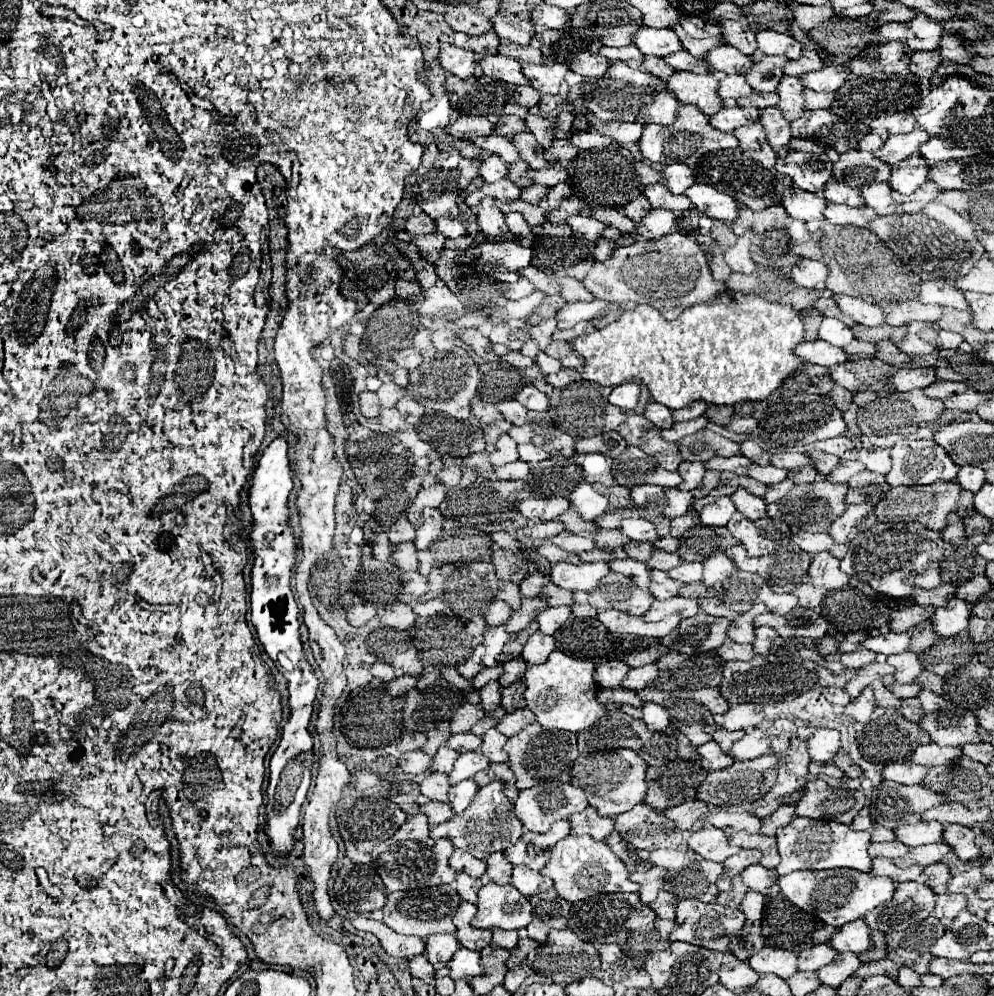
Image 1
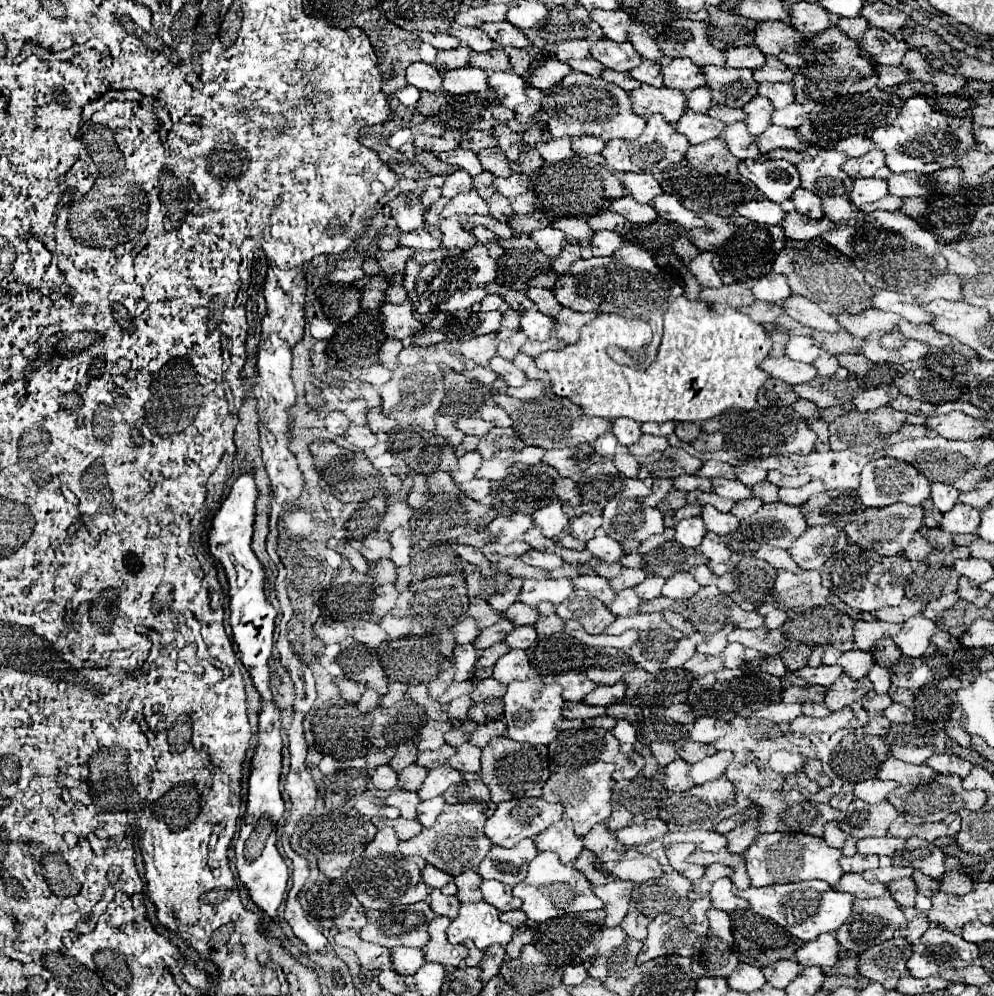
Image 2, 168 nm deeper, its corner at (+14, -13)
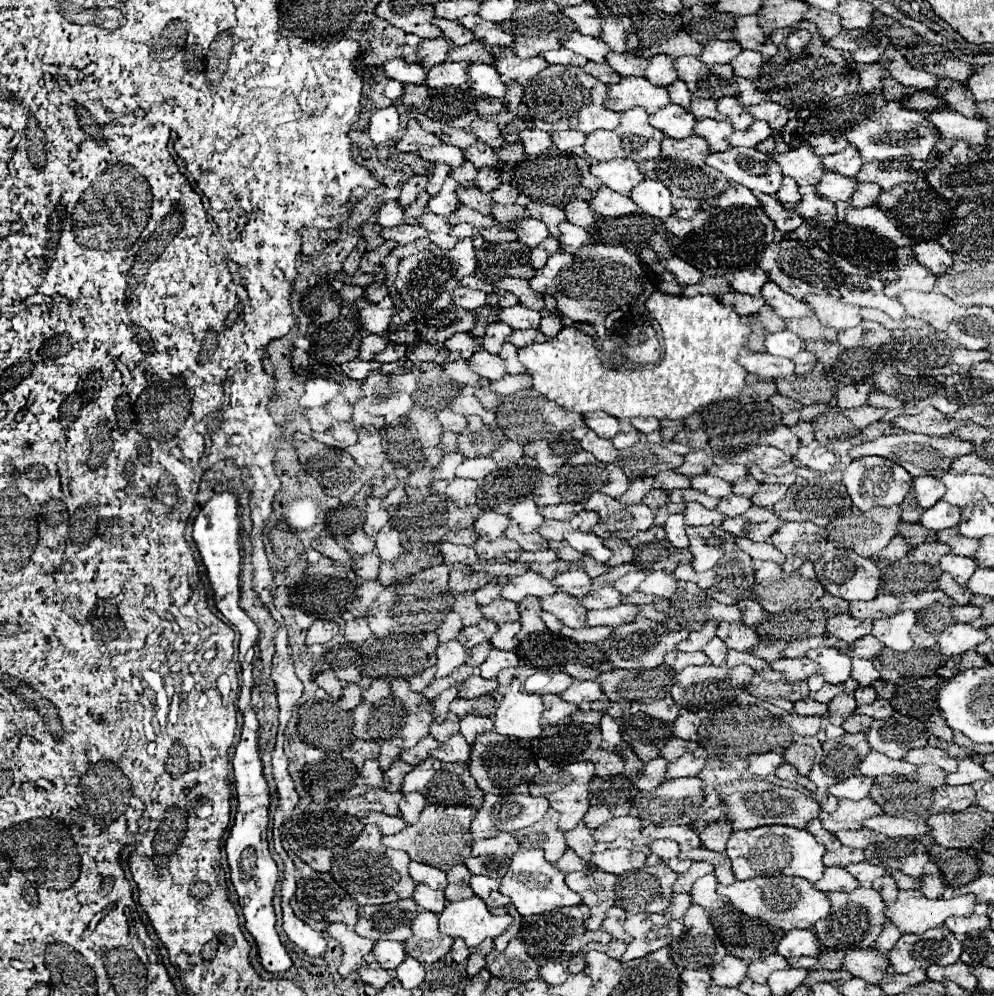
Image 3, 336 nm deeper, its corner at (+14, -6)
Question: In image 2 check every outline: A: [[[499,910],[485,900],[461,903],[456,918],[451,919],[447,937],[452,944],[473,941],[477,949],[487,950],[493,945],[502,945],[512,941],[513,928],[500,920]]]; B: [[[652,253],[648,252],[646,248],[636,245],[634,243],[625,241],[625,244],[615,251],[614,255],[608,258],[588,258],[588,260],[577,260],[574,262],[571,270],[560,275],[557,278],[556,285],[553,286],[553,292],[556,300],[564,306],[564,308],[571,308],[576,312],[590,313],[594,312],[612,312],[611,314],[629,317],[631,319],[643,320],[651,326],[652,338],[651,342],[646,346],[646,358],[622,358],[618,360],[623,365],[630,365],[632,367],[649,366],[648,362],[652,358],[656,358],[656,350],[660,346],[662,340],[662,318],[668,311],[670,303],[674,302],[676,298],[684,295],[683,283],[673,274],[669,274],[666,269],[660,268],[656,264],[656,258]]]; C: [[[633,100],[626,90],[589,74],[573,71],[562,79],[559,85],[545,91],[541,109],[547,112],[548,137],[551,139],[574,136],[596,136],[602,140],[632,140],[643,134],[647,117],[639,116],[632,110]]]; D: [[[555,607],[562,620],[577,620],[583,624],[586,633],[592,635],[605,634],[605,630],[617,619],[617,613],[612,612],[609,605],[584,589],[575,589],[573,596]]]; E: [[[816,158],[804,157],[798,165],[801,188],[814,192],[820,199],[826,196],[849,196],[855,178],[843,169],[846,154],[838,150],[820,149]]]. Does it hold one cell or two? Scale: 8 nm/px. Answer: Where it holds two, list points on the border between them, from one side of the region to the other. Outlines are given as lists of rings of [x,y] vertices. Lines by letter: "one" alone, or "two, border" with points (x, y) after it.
A: one
B: one
C: one
D: one
E: one

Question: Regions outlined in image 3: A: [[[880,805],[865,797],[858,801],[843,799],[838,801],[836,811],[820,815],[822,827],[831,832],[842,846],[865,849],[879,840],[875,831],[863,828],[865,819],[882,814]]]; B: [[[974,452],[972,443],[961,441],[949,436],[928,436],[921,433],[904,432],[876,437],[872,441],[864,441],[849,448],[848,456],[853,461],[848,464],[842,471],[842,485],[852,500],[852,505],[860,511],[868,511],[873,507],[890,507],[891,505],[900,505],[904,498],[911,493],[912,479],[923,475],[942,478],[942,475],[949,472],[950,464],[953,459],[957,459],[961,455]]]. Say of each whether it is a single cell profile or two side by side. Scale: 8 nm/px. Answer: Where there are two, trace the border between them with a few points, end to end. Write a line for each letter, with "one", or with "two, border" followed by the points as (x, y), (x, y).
A: two, border (862, 828), (839, 829), (833, 834)
B: two, border (853, 459), (866, 455), (885, 457), (900, 464), (913, 477)

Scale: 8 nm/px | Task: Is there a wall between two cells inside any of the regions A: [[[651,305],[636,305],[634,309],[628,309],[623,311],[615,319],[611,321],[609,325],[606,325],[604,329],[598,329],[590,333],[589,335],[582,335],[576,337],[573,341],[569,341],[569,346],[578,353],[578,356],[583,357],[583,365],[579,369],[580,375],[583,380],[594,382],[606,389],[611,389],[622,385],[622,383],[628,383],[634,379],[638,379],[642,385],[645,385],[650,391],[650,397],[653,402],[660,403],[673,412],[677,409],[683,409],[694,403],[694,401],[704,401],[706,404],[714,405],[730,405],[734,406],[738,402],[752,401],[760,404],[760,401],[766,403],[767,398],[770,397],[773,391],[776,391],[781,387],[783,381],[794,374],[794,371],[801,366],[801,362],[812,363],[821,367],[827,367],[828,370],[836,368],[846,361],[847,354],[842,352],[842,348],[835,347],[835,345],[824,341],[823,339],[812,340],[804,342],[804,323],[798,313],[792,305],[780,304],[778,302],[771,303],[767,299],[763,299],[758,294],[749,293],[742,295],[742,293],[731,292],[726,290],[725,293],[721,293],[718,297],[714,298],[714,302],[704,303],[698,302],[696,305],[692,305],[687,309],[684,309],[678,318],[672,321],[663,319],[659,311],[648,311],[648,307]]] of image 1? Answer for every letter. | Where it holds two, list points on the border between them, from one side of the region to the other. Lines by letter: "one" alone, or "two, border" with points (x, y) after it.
A: two, border (803, 342), (801, 341), (792, 350), (801, 361)

